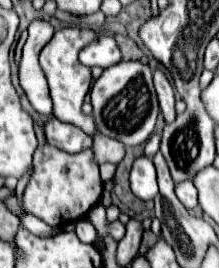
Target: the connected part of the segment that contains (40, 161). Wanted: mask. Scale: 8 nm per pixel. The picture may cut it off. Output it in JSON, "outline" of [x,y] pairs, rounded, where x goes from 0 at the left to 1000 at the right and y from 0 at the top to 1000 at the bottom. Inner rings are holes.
{"outline":[[[205,537],[169,552],[151,582],[151,619],[160,619],[160,642],[142,657],[142,679],[114,701],[105,769],[151,806],[187,813],[196,828],[233,843],[288,843],[306,828],[388,813],[397,791],[425,776],[425,761],[452,754],[470,724],[470,672],[452,664],[452,612],[425,597],[416,560],[315,575],[315,567],[279,567],[269,552]]]}

